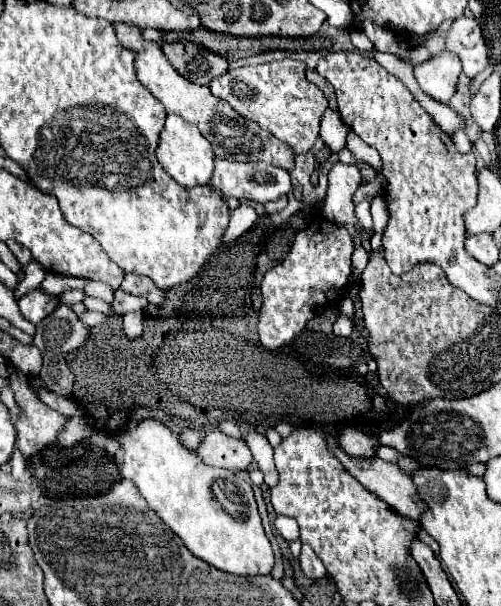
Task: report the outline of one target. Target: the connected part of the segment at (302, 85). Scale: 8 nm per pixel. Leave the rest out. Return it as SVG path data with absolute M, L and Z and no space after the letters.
M294 59L238 67L214 79L210 83L210 91L230 103L230 107L234 107L234 111L242 117L258 123L262 129L268 129L276 139L282 139L282 143L286 143L294 153L304 153L312 149L320 131L320 119L328 109L324 93L306 79L304 71L304 63Z

